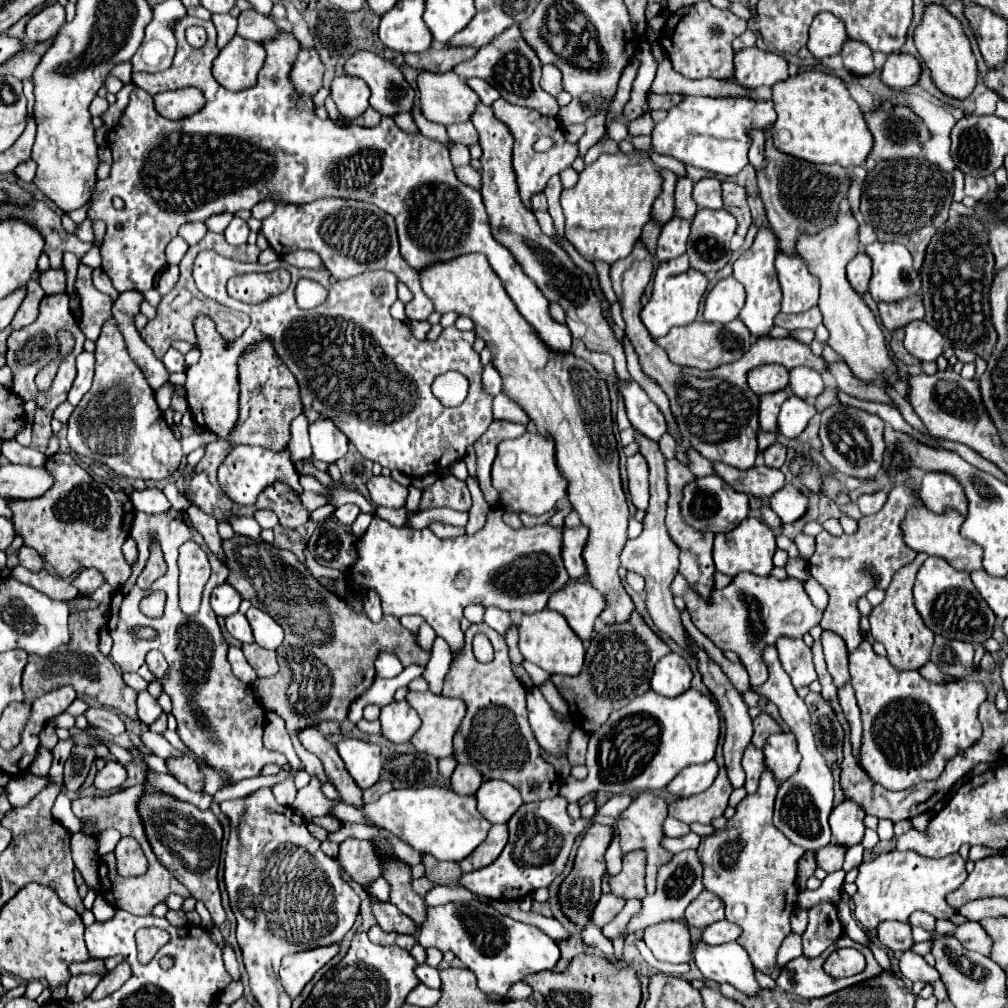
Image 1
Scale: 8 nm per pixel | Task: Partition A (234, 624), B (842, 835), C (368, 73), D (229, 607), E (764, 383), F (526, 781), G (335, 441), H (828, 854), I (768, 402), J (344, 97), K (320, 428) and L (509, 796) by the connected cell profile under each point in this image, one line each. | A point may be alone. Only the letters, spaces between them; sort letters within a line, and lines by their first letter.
A
B
C
D
E
F
G K
H
I
J
L

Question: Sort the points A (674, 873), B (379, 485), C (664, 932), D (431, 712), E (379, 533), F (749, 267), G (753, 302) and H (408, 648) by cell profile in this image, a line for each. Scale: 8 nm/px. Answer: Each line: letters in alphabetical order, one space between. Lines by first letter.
A
B
C
D
E
F G
H

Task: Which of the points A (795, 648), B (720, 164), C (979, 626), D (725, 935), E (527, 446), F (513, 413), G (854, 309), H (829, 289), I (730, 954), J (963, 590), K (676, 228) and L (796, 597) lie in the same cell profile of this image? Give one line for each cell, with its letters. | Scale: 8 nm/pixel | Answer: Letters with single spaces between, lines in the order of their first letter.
A
B
C J
D
E
F
G H
I
K
L

